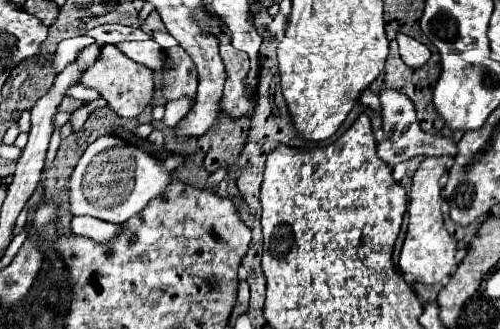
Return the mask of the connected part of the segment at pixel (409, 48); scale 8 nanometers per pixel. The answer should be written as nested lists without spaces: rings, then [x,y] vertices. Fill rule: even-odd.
[[[398,35],[396,41],[398,41],[398,47],[400,47],[400,57],[406,65],[416,69],[416,67],[422,67],[430,59],[428,47],[422,45],[420,41],[416,41],[408,35]]]

